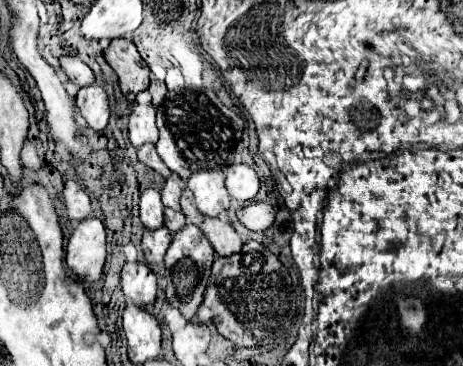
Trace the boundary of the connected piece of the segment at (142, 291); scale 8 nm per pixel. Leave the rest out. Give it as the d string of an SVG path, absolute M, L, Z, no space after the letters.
M127 262L121 270L121 288L133 306L145 308L155 302L157 296L157 278L147 264Z

